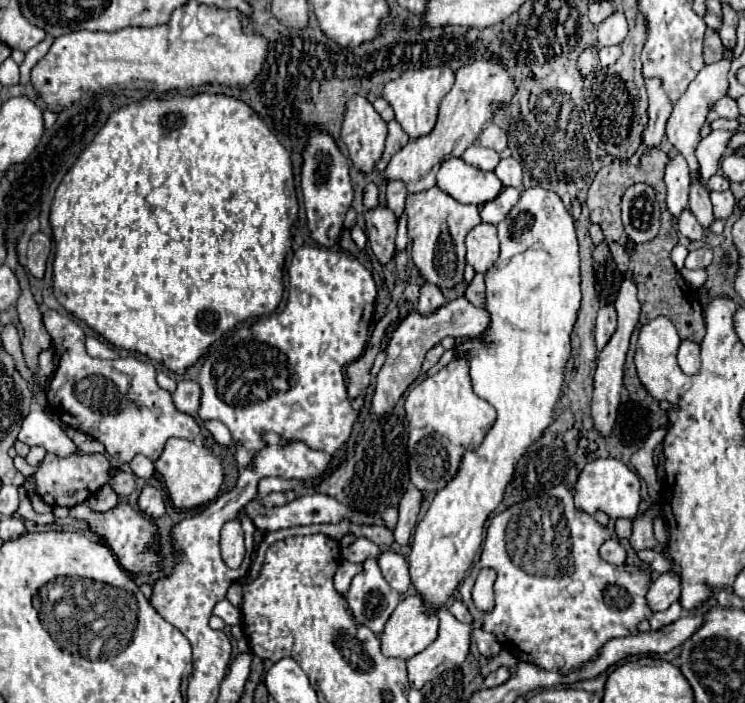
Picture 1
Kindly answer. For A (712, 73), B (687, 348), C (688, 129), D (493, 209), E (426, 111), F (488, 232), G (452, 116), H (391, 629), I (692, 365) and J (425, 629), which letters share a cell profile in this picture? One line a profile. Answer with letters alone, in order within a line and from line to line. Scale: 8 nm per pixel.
A C
B I
D
E
F
G
H J

